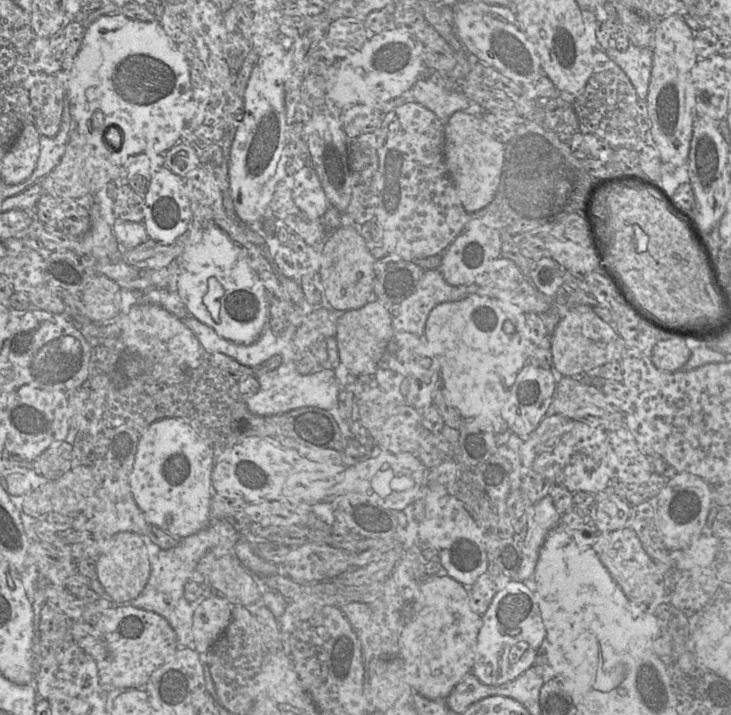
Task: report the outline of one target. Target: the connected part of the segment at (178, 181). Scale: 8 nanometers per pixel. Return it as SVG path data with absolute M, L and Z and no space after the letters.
M210 126L187 127L181 132L178 142L192 146L199 157L198 167L186 176L179 176L163 165L150 175L148 188L144 194L144 219L143 224L150 239L161 244L170 244L176 239L184 239L183 234L190 230L191 221L213 223L214 219L227 217L224 207L224 192L230 192L229 161L232 142L236 129L213 128Z

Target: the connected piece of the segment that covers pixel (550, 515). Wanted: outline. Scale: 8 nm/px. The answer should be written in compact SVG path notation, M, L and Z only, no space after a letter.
M550 495L531 504L526 510L527 534L521 548L522 560L513 579L524 581L533 577L540 549L549 534L561 524L561 514L556 510Z

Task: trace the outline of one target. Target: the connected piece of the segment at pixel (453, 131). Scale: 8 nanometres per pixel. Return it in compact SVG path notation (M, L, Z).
M472 109L457 111L444 123L444 163L462 207L475 213L494 198L503 170L504 145L488 131L481 113Z

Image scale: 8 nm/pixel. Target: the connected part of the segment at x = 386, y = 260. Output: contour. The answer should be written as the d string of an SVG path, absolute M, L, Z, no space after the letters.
M389 255L374 262L374 284L372 299L387 306L391 316L392 327L395 331L405 331L422 338L426 320L430 311L442 302L458 301L465 297L466 286L452 286L443 278L439 269L423 270L415 262L407 261L396 255Z

